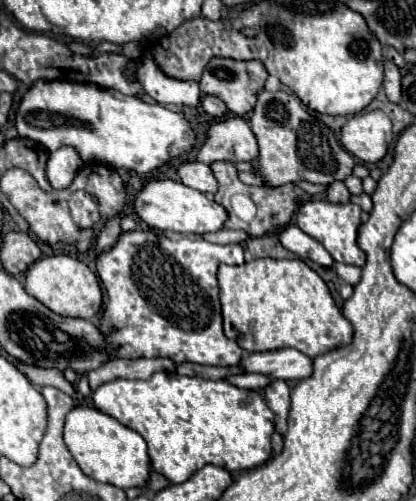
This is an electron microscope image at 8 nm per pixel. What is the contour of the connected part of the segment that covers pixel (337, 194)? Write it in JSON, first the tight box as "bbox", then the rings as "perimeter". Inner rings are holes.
{"bbox":[326,181,350,203],"perimeter":[[[334,181],[326,189],[326,199],[330,203],[348,203],[350,201],[350,191],[344,185],[344,181]]]}

